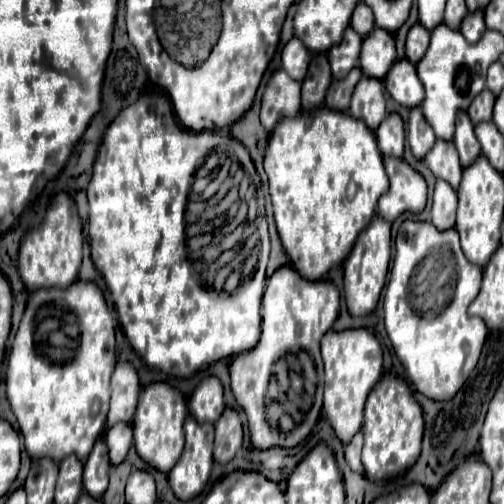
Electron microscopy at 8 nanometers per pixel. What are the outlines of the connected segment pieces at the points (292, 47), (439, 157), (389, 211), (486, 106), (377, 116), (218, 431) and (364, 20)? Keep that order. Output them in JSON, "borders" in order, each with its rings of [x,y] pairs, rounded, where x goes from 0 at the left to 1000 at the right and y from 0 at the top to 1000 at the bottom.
{"borders":[[[[581,75],[569,83],[569,91],[562,95],[562,139],[581,155],[601,163],[609,151],[609,135],[613,135],[613,119],[617,119],[617,103],[601,91],[601,83],[593,75]]],[[[867,278],[859,298],[843,310],[843,325],[863,345],[863,353],[875,353],[875,357],[891,361],[903,377],[911,373],[919,333],[911,325],[903,286],[883,282],[883,278]]],[[[764,313],[764,337],[772,349],[772,381],[752,393],[752,429],[768,440],[784,440],[800,421],[831,425],[847,405],[847,365],[831,341],[792,313]]],[[[958,179],[938,206],[931,210],[931,230],[935,242],[946,250],[950,242],[970,242],[978,234],[978,206],[982,206],[982,190],[970,179]]],[[[720,151],[704,171],[700,198],[692,226],[708,238],[720,238],[728,254],[748,258],[752,246],[764,238],[764,194],[760,194],[760,167],[744,155]]],[[[446,810],[438,829],[427,837],[427,917],[450,921],[462,913],[466,897],[478,889],[482,853],[474,821],[458,810]]],[[[720,4],[708,8],[700,36],[696,36],[696,56],[704,56],[704,63],[712,63],[712,71],[728,71],[736,63],[736,56],[744,56],[744,36],[728,8],[720,8]]]]}

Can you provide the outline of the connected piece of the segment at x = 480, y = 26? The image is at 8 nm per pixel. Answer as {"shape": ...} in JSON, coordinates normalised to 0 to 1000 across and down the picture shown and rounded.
{"shape":[[[954,20],[931,28],[931,32],[919,40],[919,48],[915,48],[919,71],[923,71],[927,79],[935,79],[935,83],[950,79],[950,71],[958,71],[962,60],[966,60],[966,56],[962,56],[962,40],[958,40],[958,24],[954,24]]]}

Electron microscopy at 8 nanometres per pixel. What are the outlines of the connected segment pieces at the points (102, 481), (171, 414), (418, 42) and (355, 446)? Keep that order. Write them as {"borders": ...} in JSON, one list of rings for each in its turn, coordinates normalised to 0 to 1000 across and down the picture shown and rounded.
{"borders":[[[[192,873],[165,933],[165,972],[181,988],[196,992],[208,980],[216,956],[216,929],[220,917],[212,905],[212,881],[204,873]]],[[[300,762],[280,774],[276,806],[264,829],[264,861],[268,861],[268,893],[280,913],[288,913],[308,933],[331,940],[347,917],[355,913],[367,881],[363,837],[375,825],[371,798],[355,774],[335,762]]],[[[823,48],[808,71],[808,119],[815,127],[827,127],[839,115],[839,103],[847,103],[847,87],[851,63],[835,48]]],[[[708,857],[700,873],[685,885],[685,913],[700,937],[720,937],[716,925],[716,889],[720,889],[720,857]]]]}

